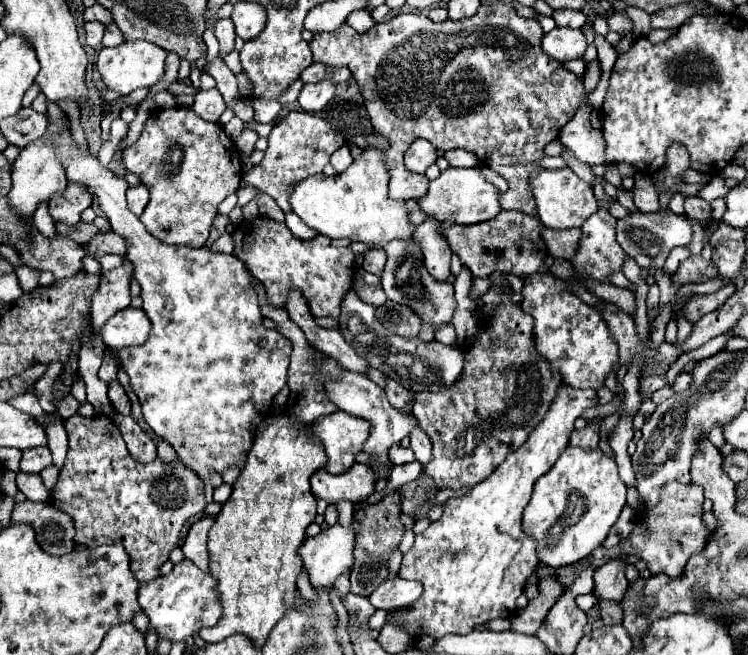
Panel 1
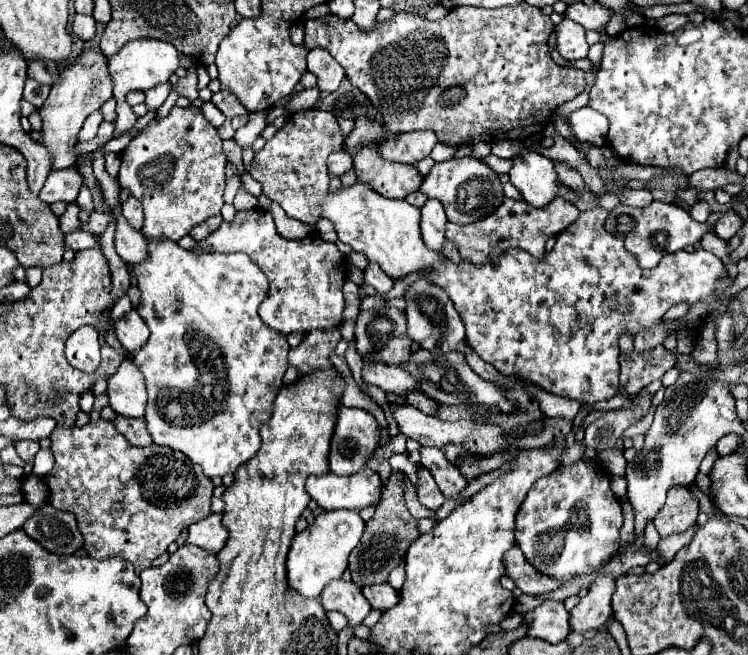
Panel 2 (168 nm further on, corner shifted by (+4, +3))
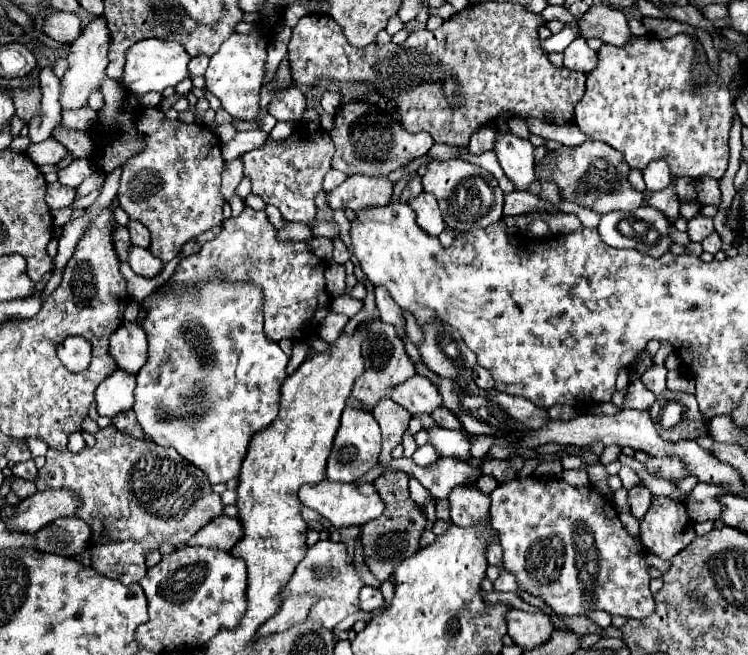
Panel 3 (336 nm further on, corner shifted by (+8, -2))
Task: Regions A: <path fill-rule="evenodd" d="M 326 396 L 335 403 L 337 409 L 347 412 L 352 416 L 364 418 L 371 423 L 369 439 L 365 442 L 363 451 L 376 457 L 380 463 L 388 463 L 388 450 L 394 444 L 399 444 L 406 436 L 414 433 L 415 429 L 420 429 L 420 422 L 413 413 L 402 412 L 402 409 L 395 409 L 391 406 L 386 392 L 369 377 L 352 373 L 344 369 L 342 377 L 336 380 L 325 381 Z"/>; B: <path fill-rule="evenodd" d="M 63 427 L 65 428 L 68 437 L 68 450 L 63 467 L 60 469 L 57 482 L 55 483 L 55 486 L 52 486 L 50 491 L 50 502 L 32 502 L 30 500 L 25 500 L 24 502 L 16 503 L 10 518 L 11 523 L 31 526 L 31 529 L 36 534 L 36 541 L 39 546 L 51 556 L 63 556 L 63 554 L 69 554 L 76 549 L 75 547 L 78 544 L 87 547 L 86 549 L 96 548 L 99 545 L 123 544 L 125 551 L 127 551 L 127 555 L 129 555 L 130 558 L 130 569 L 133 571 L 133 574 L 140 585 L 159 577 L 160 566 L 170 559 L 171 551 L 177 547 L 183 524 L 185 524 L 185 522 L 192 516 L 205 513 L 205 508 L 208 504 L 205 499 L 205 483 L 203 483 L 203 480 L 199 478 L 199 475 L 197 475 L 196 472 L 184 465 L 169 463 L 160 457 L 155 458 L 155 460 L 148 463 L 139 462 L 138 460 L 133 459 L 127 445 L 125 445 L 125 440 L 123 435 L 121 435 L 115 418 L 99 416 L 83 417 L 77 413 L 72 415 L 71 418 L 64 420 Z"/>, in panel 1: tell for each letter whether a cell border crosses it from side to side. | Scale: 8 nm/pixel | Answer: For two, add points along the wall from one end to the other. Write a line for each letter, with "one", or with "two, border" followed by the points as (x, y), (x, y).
A: one
B: two, border (49, 503), (62, 510), (72, 520), (75, 530), (73, 541), (76, 544)

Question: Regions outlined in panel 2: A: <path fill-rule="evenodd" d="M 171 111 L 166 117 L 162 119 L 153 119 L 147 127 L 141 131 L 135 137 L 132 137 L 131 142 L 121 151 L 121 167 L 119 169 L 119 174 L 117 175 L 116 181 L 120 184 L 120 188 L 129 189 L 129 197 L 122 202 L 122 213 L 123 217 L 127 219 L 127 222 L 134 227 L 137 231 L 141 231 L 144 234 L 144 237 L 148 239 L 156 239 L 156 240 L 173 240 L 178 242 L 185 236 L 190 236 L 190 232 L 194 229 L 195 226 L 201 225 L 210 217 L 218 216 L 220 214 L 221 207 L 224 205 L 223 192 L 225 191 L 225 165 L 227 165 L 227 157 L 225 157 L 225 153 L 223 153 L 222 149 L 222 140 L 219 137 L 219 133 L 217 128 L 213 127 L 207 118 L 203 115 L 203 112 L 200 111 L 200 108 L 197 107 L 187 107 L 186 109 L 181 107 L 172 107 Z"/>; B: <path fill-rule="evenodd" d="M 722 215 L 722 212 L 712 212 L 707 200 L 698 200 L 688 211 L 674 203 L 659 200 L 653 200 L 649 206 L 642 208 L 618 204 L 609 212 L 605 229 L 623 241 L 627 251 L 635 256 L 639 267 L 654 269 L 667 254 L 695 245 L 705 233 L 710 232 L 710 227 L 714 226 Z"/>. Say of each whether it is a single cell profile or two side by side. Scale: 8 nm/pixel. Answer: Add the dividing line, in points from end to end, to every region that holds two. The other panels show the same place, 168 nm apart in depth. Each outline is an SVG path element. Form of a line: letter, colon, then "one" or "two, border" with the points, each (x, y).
A: two, border (130, 194), (142, 206), (143, 222), (140, 229)
B: two, border (688, 211), (699, 222), (704, 222), (712, 212)

